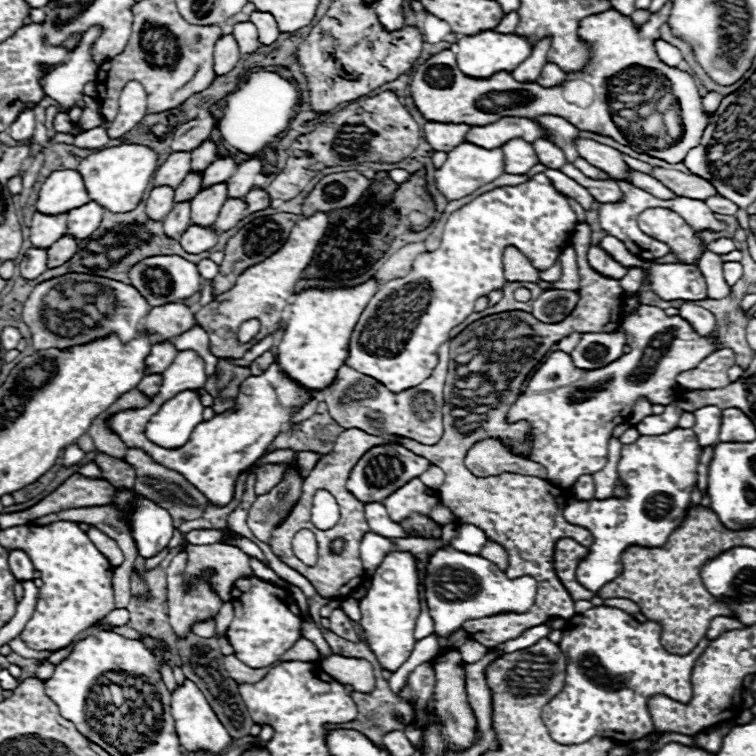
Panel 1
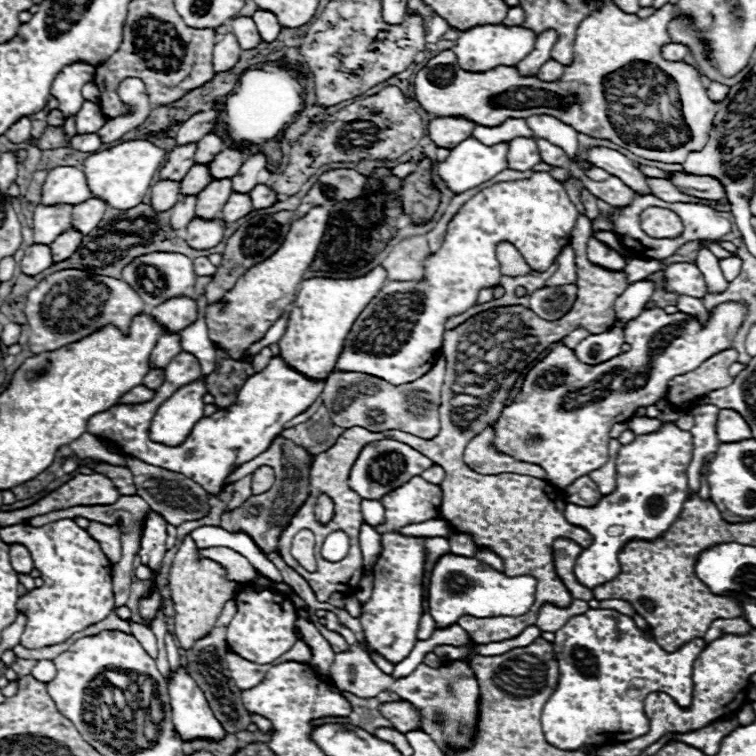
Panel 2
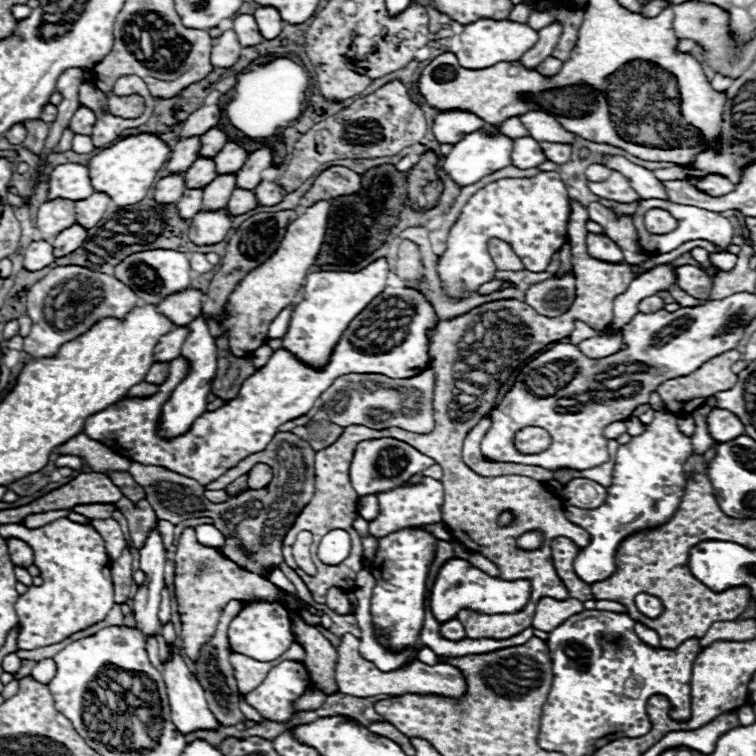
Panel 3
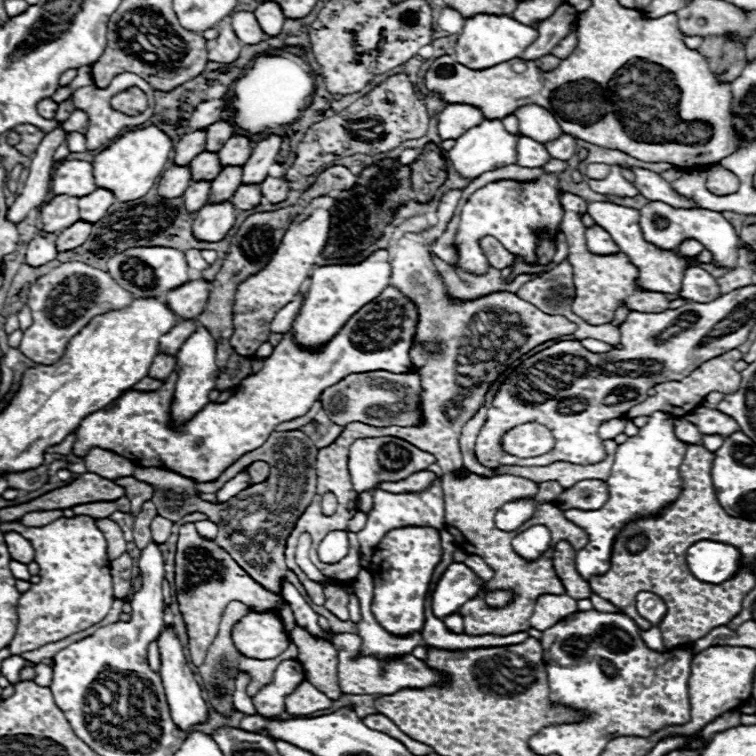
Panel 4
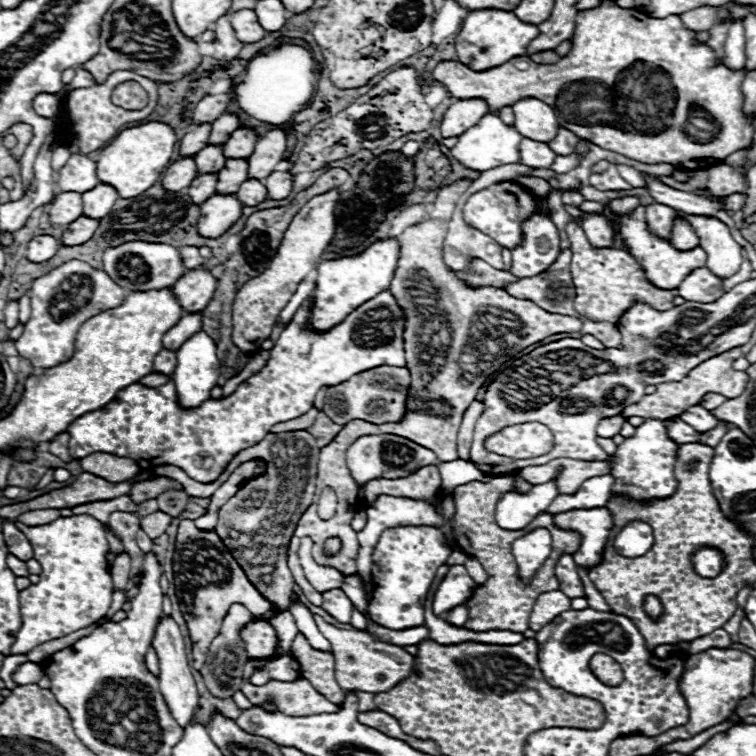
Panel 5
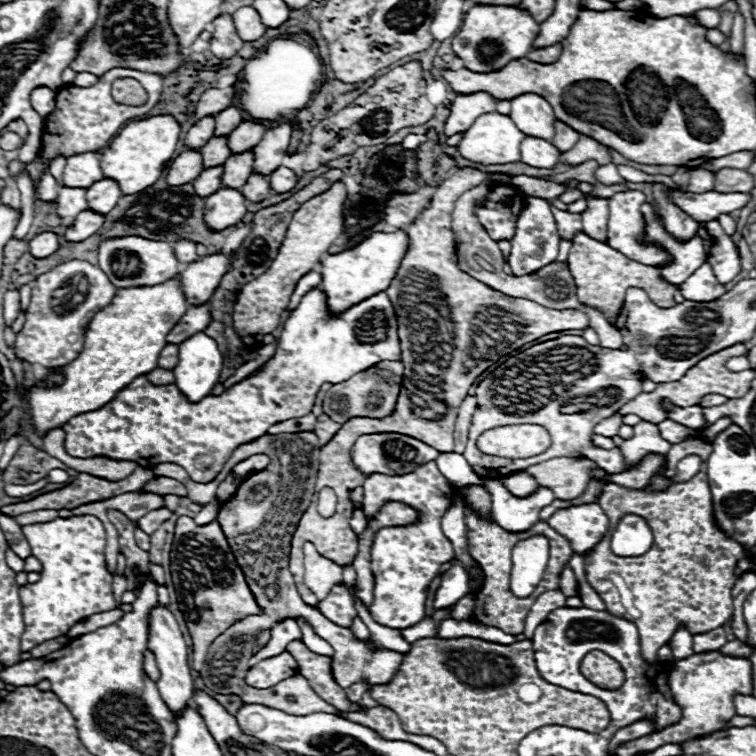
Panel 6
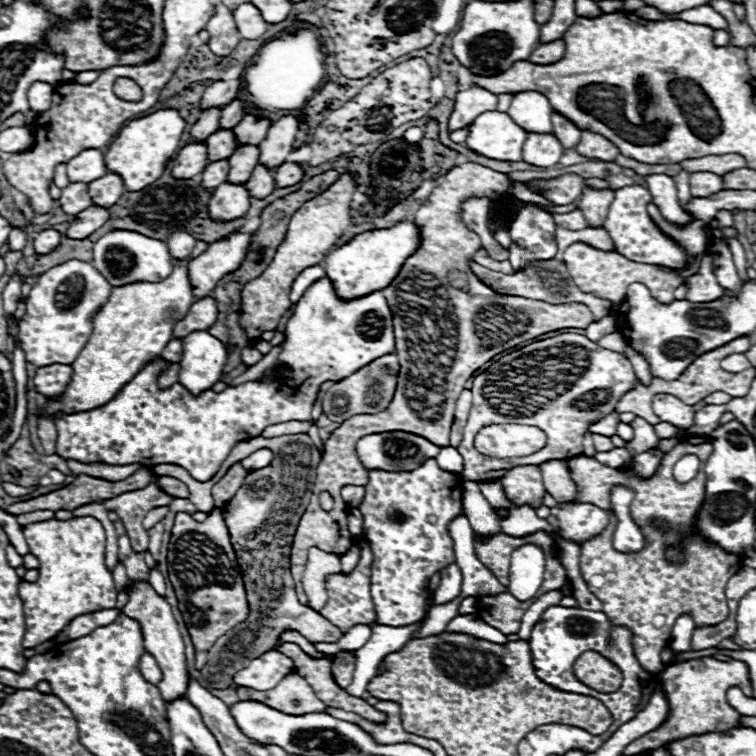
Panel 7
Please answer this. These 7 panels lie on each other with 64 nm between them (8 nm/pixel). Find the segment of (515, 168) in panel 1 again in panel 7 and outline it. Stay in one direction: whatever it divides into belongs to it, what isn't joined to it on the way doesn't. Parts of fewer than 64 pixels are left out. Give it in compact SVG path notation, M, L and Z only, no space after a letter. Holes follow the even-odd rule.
M528 134L528 140L524 142L524 162L540 166L540 168L552 168L558 164L560 156L564 154L564 148L560 140L554 134Z

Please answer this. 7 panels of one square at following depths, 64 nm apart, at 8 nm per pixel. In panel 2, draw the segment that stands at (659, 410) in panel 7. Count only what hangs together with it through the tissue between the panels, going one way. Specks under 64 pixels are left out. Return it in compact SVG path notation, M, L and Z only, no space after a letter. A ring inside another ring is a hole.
M720 410L718 412L716 434L718 434L720 442L738 442L738 440L744 440L744 438L752 438L750 426L734 410Z

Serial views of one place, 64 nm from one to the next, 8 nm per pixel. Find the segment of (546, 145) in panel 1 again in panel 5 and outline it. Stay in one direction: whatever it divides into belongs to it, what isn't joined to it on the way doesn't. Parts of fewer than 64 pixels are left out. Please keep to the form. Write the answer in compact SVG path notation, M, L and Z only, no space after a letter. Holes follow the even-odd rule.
M560 126L556 138L550 140L548 144L550 144L550 148L552 148L558 156L566 156L566 154L572 154L572 152L574 152L578 140L580 140L578 136L574 136L570 130L566 130L566 128Z

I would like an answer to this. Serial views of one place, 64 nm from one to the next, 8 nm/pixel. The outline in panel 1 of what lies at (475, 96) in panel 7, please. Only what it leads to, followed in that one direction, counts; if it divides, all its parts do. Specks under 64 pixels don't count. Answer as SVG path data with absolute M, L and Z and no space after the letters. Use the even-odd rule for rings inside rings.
M428 122L424 126L424 138L430 142L434 150L450 152L460 144L468 132L468 124L444 124L444 122Z

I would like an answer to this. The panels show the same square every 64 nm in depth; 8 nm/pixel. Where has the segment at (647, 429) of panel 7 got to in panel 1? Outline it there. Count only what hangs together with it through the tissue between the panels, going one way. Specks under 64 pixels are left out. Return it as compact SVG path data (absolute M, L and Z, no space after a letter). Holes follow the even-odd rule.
M674 428L660 436L638 436L636 442L626 444L620 450L618 478L628 488L626 498L612 496L606 500L570 499L566 502L564 518L570 524L590 530L590 534L594 536L594 542L588 548L588 556L578 564L576 570L576 580L584 588L598 592L602 584L620 576L620 554L628 546L636 544L656 548L668 540L670 532L678 528L690 504L690 492L696 484L696 466L700 460L700 452L702 450L696 442L696 434L690 428Z

